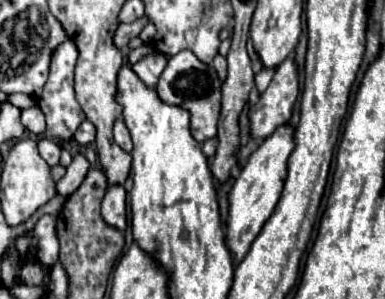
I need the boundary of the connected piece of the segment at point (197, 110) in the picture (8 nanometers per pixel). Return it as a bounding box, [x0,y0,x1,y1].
[157,50,221,142]

